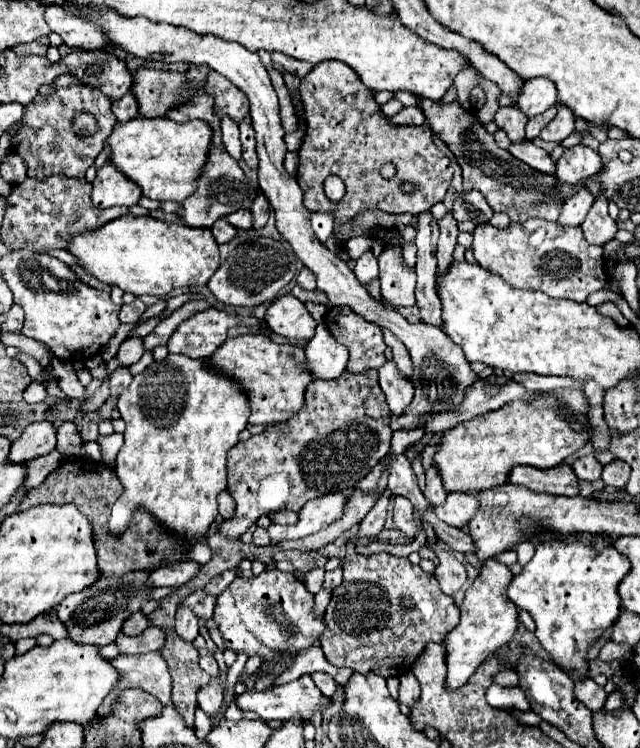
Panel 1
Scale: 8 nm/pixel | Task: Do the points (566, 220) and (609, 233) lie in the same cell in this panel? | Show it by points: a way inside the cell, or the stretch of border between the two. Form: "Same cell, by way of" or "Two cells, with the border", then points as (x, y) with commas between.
Two cells, with the border (581, 225), (583, 223), (583, 220), (585, 220), (585, 218), (587, 217), (589, 210), (591, 210), (593, 204), (595, 203), (595, 196)

